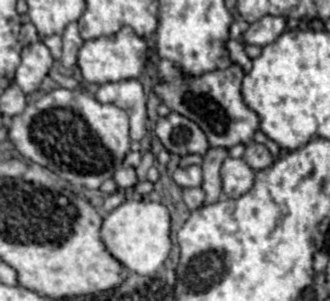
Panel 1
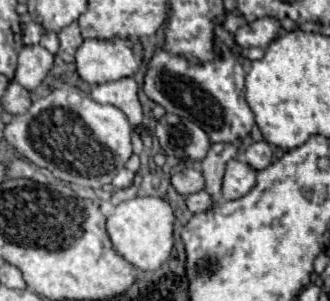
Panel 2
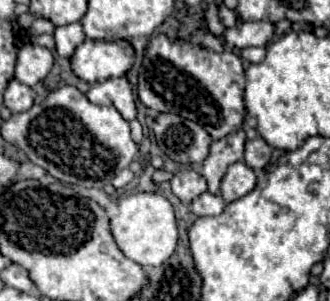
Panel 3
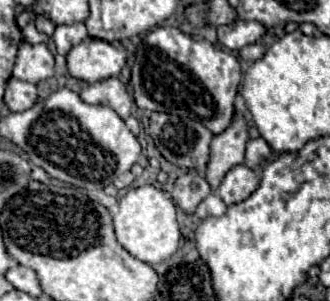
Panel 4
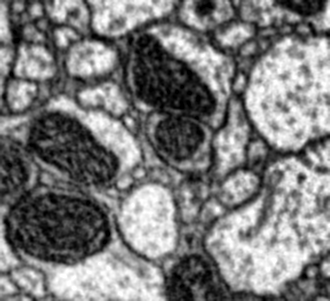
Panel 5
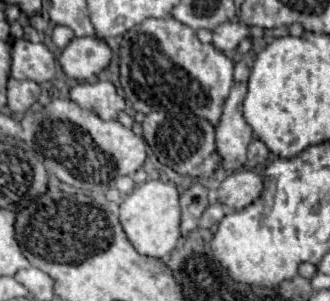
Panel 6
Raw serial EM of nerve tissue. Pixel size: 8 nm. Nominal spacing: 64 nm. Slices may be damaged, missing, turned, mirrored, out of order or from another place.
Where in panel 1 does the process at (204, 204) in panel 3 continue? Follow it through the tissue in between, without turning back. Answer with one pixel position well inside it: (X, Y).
(193, 198)

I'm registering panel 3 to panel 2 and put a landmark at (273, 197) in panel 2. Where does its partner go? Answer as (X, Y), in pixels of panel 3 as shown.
(273, 197)

